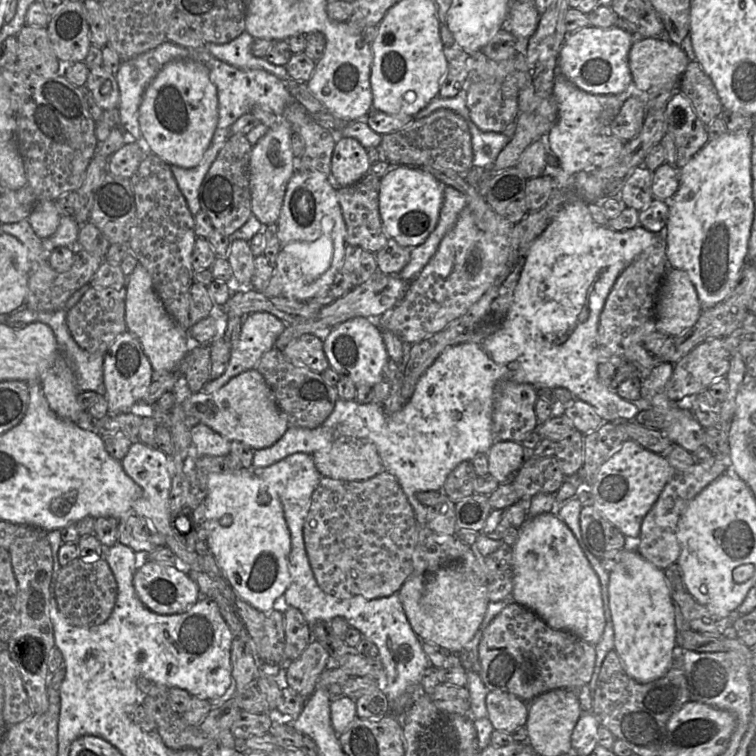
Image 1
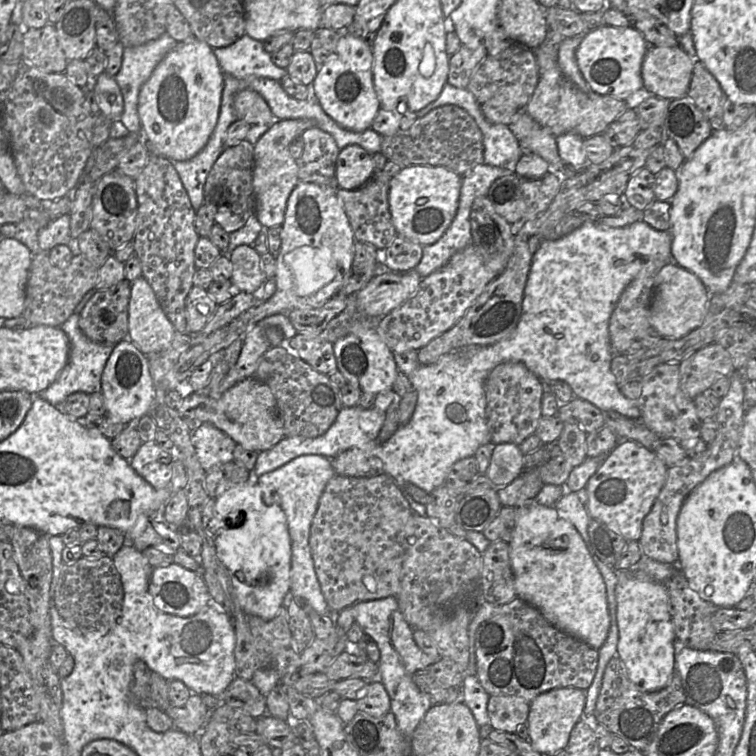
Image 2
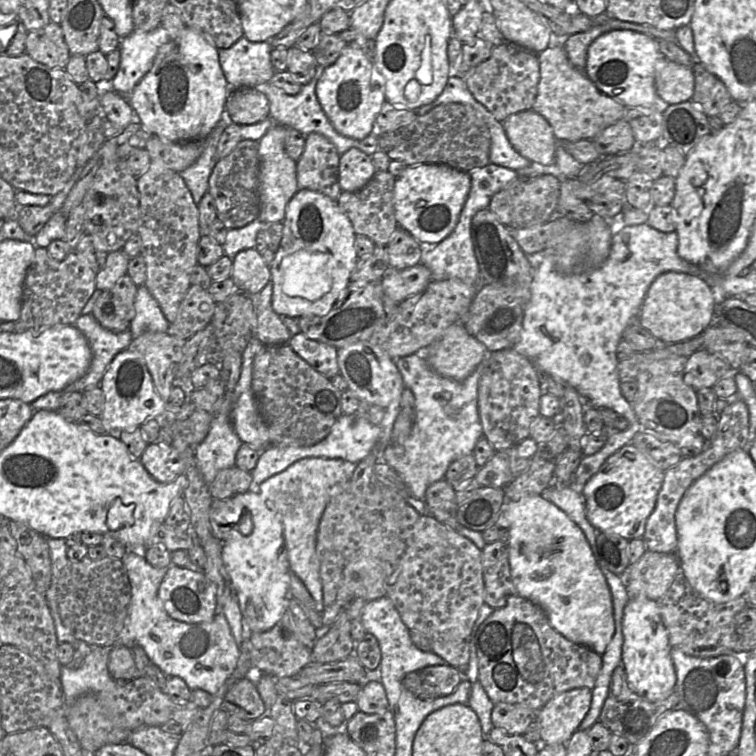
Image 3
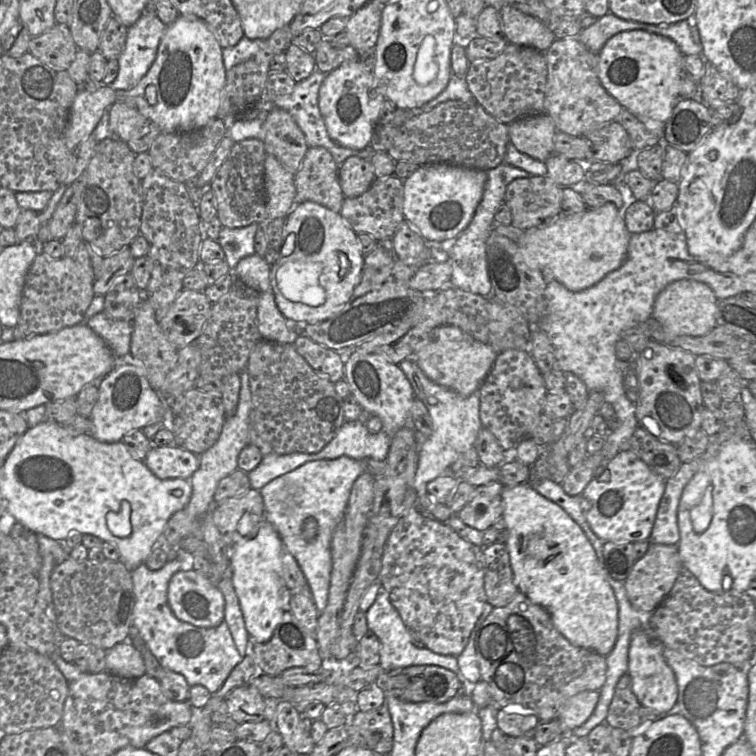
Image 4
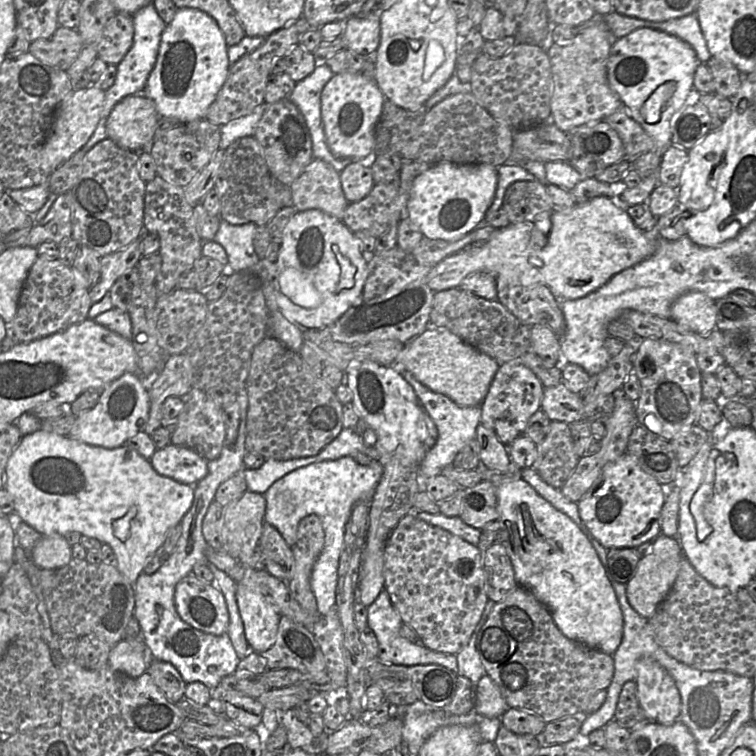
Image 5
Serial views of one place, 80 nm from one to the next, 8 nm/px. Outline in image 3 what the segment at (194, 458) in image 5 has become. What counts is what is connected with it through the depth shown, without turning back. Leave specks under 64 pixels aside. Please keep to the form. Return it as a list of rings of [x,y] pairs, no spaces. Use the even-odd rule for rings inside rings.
[[[150,443],[139,460],[146,471],[160,483],[170,483],[185,472],[184,460],[172,445]]]

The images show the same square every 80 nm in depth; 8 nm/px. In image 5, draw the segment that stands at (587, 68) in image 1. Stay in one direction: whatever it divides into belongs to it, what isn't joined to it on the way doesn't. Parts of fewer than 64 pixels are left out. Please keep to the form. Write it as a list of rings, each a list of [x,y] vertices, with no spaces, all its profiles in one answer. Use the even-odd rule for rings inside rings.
[[[639,28],[629,33],[626,36],[616,39],[614,44],[611,47],[610,55],[607,61],[607,77],[609,81],[609,85],[612,90],[617,94],[620,98],[623,107],[625,107],[630,115],[643,127],[646,133],[654,140],[655,150],[663,155],[663,153],[667,150],[667,148],[672,145],[671,142],[671,119],[672,117],[681,111],[685,106],[696,104],[699,102],[700,92],[694,88],[694,74],[697,67],[701,64],[699,59],[697,58],[696,52],[694,49],[685,41],[670,35],[668,33],[654,30],[651,28]]]

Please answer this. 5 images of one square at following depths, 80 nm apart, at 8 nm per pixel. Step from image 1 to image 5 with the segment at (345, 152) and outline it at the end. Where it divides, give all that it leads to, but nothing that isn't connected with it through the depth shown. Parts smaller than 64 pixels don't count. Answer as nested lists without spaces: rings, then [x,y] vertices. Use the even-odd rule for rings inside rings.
[[[352,161],[339,174],[345,198],[349,203],[362,200],[375,185],[372,169],[362,165],[360,161]]]

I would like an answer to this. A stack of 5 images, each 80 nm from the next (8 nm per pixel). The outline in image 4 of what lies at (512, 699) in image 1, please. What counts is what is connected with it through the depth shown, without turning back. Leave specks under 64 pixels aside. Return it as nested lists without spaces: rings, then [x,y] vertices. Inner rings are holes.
[[[515,704],[498,709],[496,719],[497,728],[513,737],[533,738],[540,723],[544,723],[534,710]]]

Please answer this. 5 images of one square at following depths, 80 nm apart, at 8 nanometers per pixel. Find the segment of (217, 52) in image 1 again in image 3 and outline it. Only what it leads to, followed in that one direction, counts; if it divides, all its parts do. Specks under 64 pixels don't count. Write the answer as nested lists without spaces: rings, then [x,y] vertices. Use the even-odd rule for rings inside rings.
[[[242,36],[229,48],[218,50],[219,63],[231,88],[257,87],[275,74],[269,41],[252,42]]]

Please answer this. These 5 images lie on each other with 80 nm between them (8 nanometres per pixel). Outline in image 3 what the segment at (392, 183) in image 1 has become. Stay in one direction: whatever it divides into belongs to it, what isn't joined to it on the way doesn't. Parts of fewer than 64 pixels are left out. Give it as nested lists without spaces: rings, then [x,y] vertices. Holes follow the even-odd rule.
[[[447,165],[407,166],[394,184],[394,212],[398,226],[418,242],[440,243],[455,229],[471,187],[470,174]]]

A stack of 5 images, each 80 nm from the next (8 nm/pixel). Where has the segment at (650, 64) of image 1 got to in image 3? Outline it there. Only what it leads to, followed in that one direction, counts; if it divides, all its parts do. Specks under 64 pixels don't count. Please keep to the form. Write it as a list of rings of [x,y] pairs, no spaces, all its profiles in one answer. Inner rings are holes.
[[[662,57],[655,65],[655,89],[666,104],[674,105],[691,100],[694,93],[693,68]]]

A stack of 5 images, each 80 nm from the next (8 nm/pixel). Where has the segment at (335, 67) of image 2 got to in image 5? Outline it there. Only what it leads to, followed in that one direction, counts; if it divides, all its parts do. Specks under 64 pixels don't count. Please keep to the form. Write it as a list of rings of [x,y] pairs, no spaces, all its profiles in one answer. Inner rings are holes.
[[[337,73],[321,94],[321,116],[330,151],[336,157],[360,161],[375,147],[375,129],[386,98],[375,80],[361,73]]]

